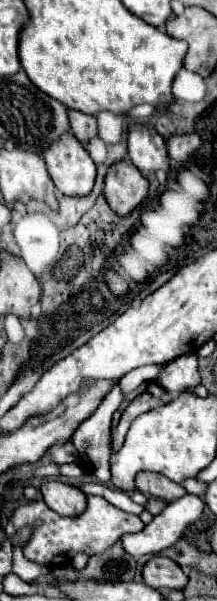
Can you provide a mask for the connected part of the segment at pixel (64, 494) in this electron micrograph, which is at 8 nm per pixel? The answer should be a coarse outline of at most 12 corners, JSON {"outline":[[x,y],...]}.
{"outline":[[44,481],[44,503],[60,515],[74,517],[86,507],[78,487]]}

